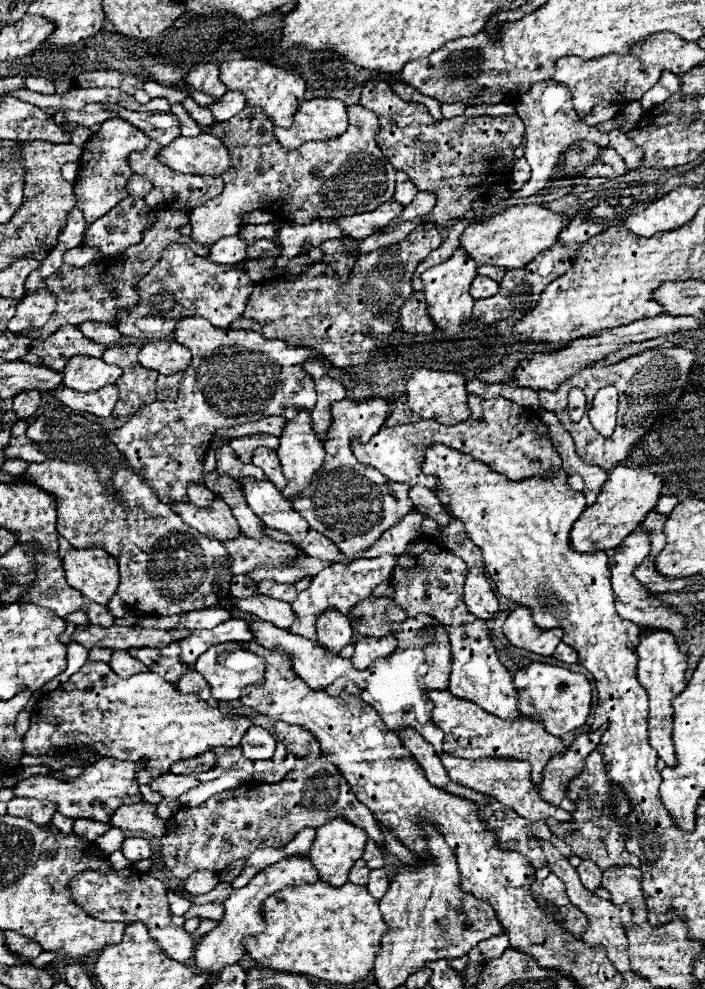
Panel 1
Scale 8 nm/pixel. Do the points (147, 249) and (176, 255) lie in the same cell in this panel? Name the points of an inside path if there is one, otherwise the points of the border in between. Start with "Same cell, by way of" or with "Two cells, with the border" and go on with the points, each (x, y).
Two cells, with the border (137, 303), (139, 296), (136, 292), (136, 284), (160, 261), (164, 250), (169, 248), (169, 245), (181, 244), (191, 248), (197, 255), (209, 257)

